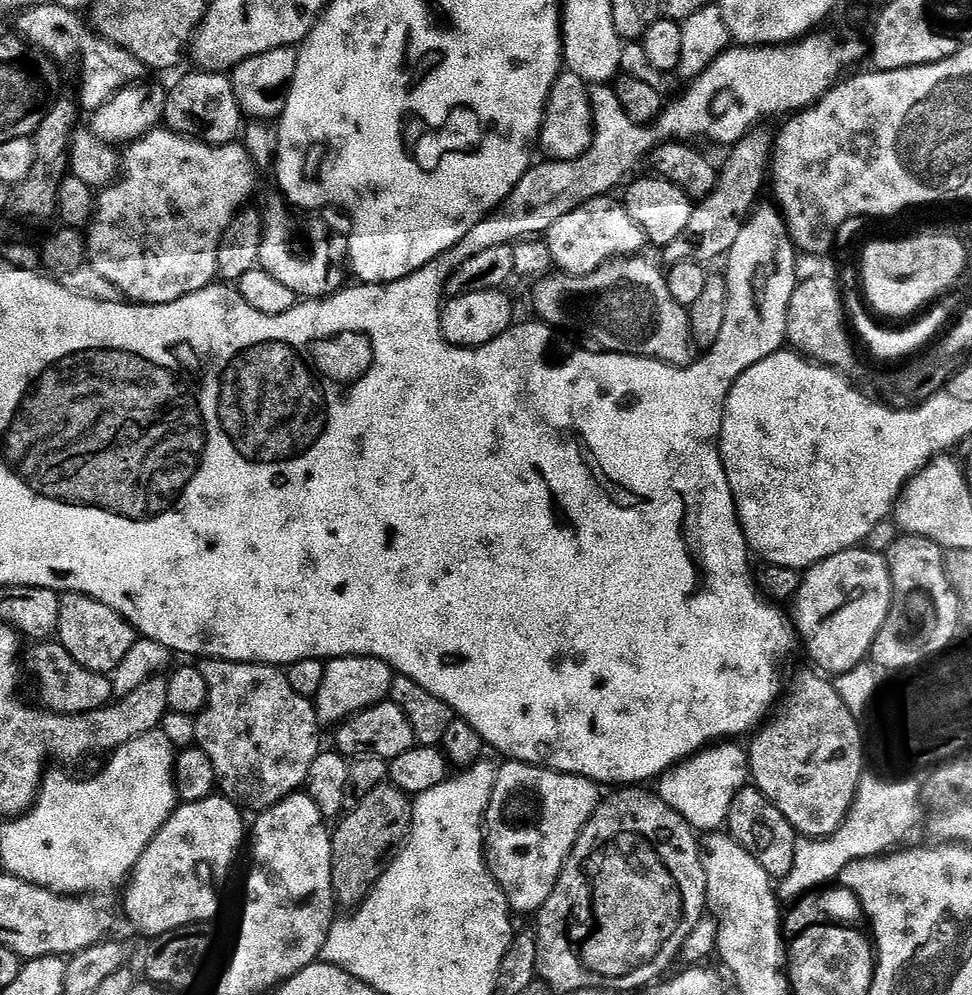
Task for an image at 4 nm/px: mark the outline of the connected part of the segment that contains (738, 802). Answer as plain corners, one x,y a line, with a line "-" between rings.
747,784
736,793
728,815
728,830
740,844
747,848
772,878
785,878
794,866
798,833
790,821
777,807
761,794
755,785

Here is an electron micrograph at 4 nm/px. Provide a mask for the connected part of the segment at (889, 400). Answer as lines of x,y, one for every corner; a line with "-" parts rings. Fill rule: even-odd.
832,275
814,276
797,286
791,293
790,303
787,305
787,341
799,354
807,359
833,368
836,372
847,377
849,382
862,393
864,397
872,401
880,401
888,408
910,409
931,400
929,394
914,394
914,388
902,388
898,386
900,375
896,370
884,372
880,377
874,377
860,362
856,350
850,338
850,326
848,315
844,308
843,293
839,281

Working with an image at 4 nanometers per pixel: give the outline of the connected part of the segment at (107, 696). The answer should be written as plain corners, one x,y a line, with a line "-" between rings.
40,642
33,648
36,649
26,656
26,672
40,683
40,696
49,704
45,705
53,713
65,716
95,714
113,703
113,681
105,673
91,672
86,666
79,664
63,644

